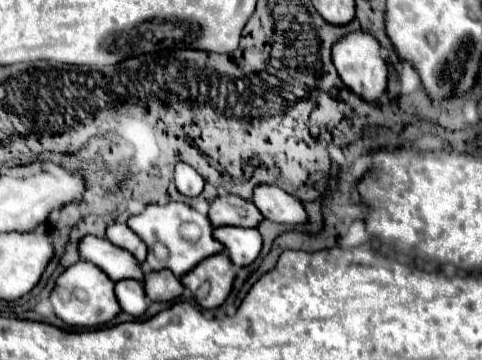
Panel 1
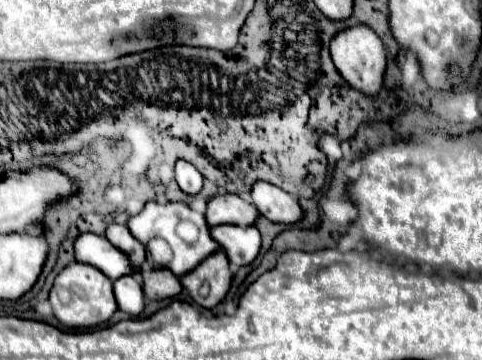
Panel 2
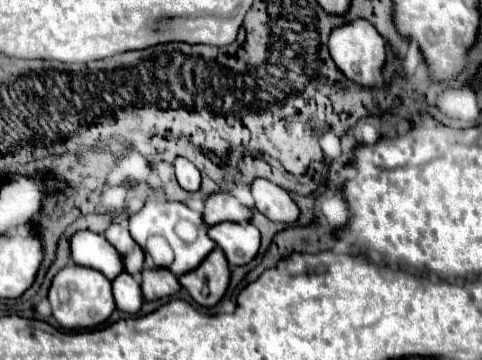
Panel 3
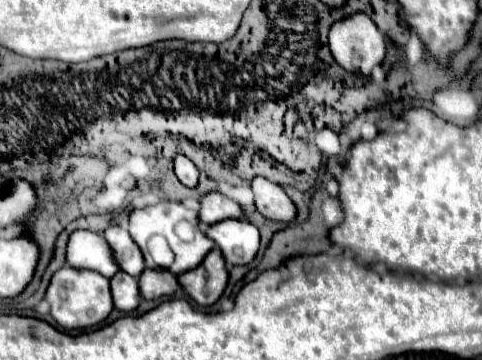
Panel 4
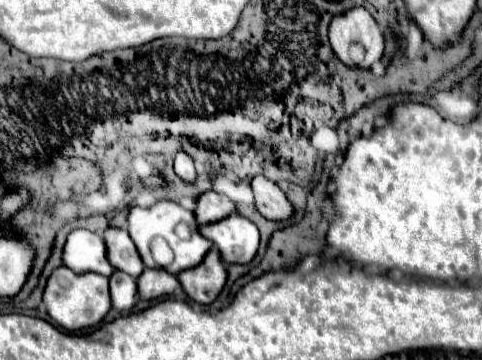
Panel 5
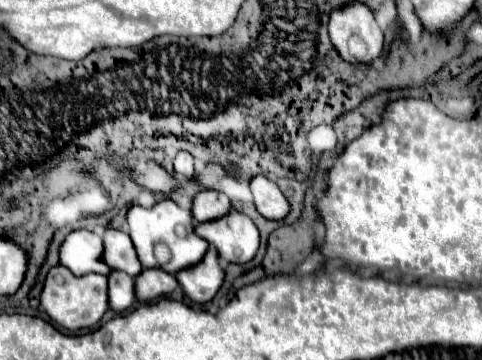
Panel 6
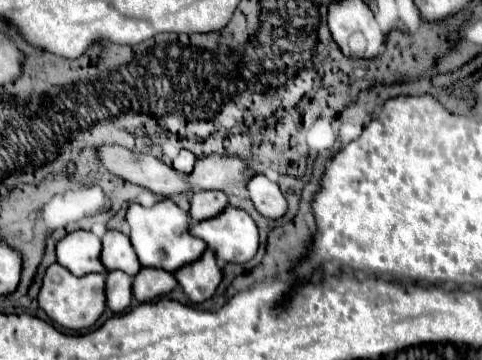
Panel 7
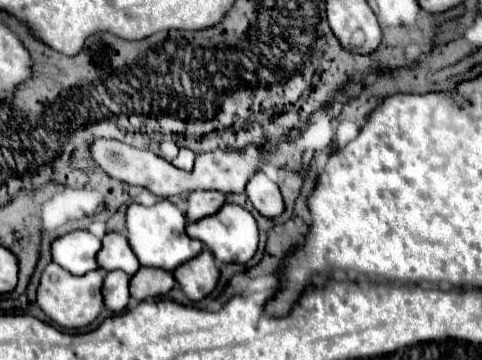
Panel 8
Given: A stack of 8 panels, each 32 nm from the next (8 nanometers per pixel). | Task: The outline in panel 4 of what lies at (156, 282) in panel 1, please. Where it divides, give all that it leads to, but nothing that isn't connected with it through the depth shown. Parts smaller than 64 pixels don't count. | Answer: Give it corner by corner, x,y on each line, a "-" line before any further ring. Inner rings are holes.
146,268
140,274
138,284
140,284
142,298
146,298
146,300
156,300
160,296
172,296
180,288
176,276
162,268
156,268
156,270

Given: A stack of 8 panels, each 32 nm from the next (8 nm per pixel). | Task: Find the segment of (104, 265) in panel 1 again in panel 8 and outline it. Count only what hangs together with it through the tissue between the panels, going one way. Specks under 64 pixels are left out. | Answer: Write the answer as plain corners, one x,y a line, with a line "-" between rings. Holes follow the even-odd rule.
76,230
56,238
50,244
52,260
60,264
70,274
86,274
96,270
96,252
100,250
100,238
92,236
86,230

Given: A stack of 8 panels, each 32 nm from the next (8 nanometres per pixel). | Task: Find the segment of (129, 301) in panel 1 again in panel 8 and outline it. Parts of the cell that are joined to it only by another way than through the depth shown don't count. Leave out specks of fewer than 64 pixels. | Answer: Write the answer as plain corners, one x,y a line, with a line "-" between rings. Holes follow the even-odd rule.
112,270
106,274
102,296
104,296
104,306
108,310
122,312
126,308
126,304
130,300
128,280
130,280
130,276
126,272
120,272
120,270

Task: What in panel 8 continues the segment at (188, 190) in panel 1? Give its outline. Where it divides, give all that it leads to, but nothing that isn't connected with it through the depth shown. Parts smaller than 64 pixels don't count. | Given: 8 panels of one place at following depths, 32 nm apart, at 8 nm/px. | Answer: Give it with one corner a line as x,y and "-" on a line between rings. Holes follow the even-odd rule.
182,148
178,152
178,156
172,160
172,164
176,168
180,168
180,170
192,170
192,166
194,166
194,152
188,150
188,148

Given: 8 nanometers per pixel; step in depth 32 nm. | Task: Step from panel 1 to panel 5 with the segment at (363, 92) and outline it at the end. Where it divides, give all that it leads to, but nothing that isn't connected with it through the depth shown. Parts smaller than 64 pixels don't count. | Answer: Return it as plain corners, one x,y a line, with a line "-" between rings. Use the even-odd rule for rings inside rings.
362,6
350,8
332,18
330,44
346,66
370,68
384,52
382,30

